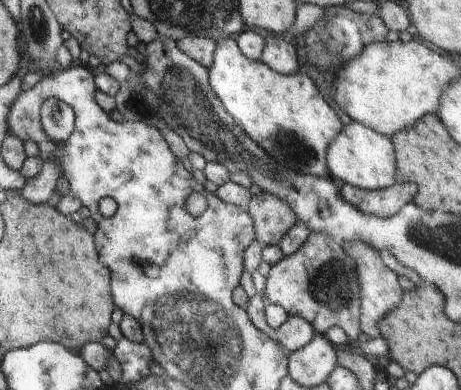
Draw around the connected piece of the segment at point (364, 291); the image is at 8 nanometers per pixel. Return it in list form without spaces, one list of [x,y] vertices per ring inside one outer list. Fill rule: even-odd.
[[[346,242],[342,245],[342,248],[348,254],[348,257],[352,258],[357,269],[361,299],[359,317],[361,332],[369,336],[370,339],[381,339],[380,328],[377,328],[377,324],[400,304],[404,290],[400,288],[397,274],[394,274],[384,264],[378,249],[373,249],[373,246],[365,242],[352,242],[352,244]]]

